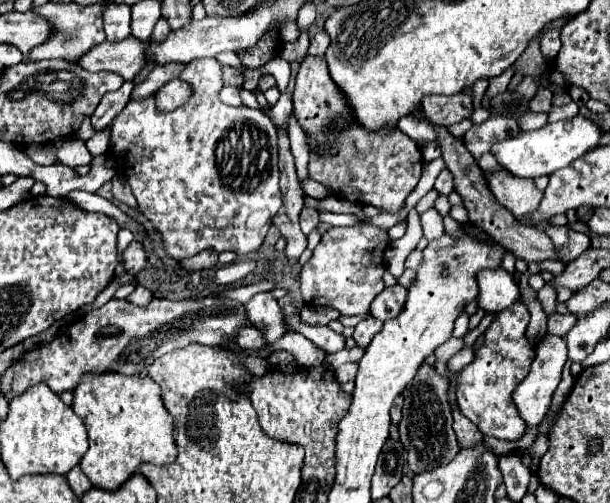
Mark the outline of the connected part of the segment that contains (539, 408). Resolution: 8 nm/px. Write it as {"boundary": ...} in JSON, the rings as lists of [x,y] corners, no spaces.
{"boundary":[[[546,335],[538,347],[536,347],[536,359],[532,363],[532,369],[530,369],[530,375],[514,389],[514,405],[518,409],[518,413],[522,415],[524,423],[528,429],[532,427],[538,427],[546,413],[550,411],[550,403],[552,403],[552,395],[560,383],[560,375],[562,375],[562,367],[566,363],[568,355],[566,355],[566,341],[562,337],[556,337],[556,335]]]}

